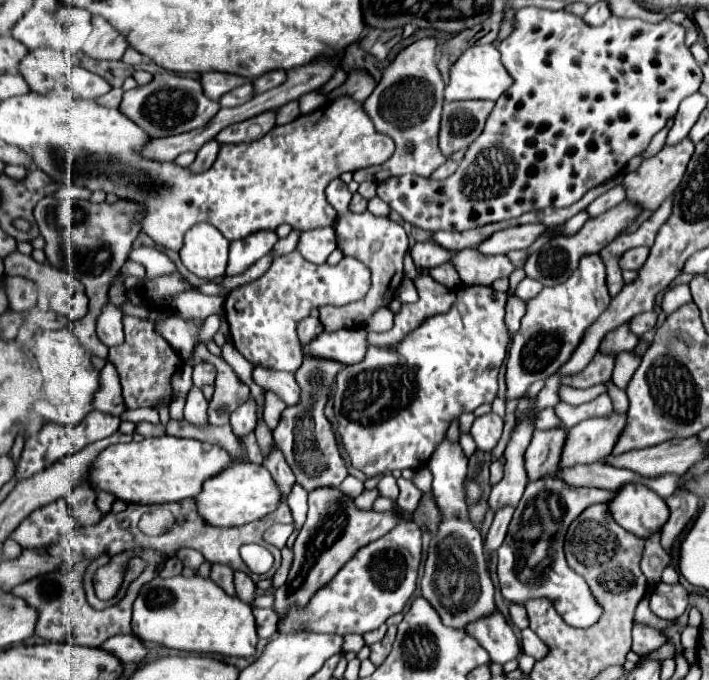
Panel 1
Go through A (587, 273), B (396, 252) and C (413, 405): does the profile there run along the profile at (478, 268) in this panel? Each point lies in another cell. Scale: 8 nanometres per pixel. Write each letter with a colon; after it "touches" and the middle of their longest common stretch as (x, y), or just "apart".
A: apart
B: apart
C: touches (475, 284)

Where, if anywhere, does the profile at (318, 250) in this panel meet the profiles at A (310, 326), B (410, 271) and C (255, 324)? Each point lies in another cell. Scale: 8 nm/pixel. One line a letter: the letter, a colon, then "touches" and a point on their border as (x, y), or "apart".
A: apart
B: apart
C: touches (307, 260)

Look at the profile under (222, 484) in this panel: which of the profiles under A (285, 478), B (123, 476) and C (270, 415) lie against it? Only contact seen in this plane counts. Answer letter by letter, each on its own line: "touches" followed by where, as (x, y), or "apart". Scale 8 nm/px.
A: touches (274, 479)
B: touches (212, 477)
C: apart

